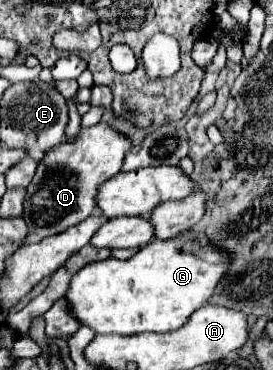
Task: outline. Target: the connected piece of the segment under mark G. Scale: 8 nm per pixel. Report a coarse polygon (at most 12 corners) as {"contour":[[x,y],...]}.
{"contour":[[205,233],[89,263],[67,301],[97,333],[181,329],[231,253]]}

